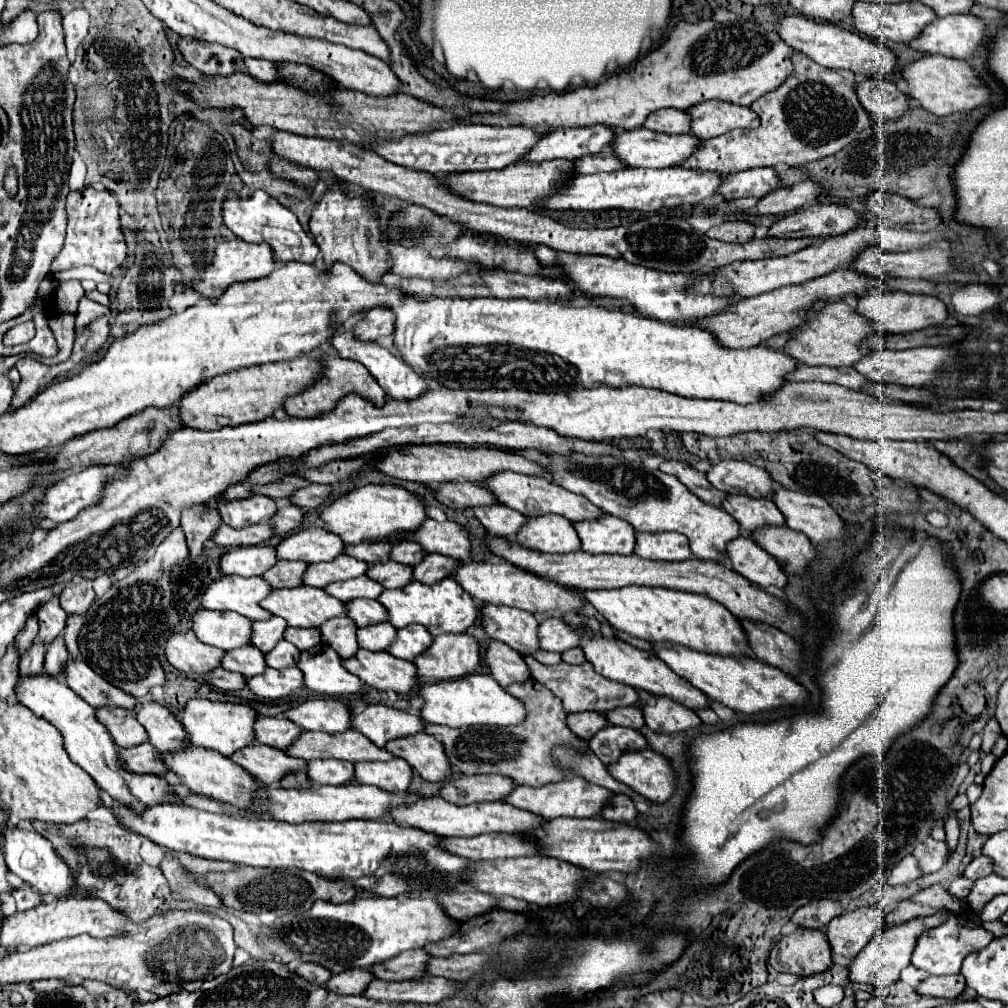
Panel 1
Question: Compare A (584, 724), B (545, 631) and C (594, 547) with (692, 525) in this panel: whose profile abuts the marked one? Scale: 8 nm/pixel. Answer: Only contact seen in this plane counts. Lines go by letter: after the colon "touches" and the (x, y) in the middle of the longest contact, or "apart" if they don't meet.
A: apart
B: apart
C: touches (621, 519)

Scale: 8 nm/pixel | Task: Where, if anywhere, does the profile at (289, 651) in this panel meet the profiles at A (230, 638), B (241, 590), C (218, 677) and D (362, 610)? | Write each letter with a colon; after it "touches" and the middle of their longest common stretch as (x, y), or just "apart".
A: apart
B: apart
C: apart
D: apart

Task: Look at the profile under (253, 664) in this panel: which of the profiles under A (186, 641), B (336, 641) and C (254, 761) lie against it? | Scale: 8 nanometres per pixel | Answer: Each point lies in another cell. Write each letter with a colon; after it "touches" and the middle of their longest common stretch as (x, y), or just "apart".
A: touches (221, 659)
B: apart
C: apart

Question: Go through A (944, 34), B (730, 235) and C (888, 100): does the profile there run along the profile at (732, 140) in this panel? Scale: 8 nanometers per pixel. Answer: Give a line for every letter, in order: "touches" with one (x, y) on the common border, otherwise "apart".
A: apart
B: apart
C: touches (860, 102)

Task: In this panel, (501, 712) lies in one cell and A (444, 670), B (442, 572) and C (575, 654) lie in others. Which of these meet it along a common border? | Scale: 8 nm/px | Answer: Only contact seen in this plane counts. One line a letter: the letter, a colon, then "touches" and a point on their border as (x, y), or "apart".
A: touches (466, 675)
B: apart
C: apart

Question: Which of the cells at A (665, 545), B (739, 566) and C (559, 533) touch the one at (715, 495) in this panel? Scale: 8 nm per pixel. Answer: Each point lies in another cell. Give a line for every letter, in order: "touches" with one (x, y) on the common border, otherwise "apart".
A: apart
B: apart
C: apart

